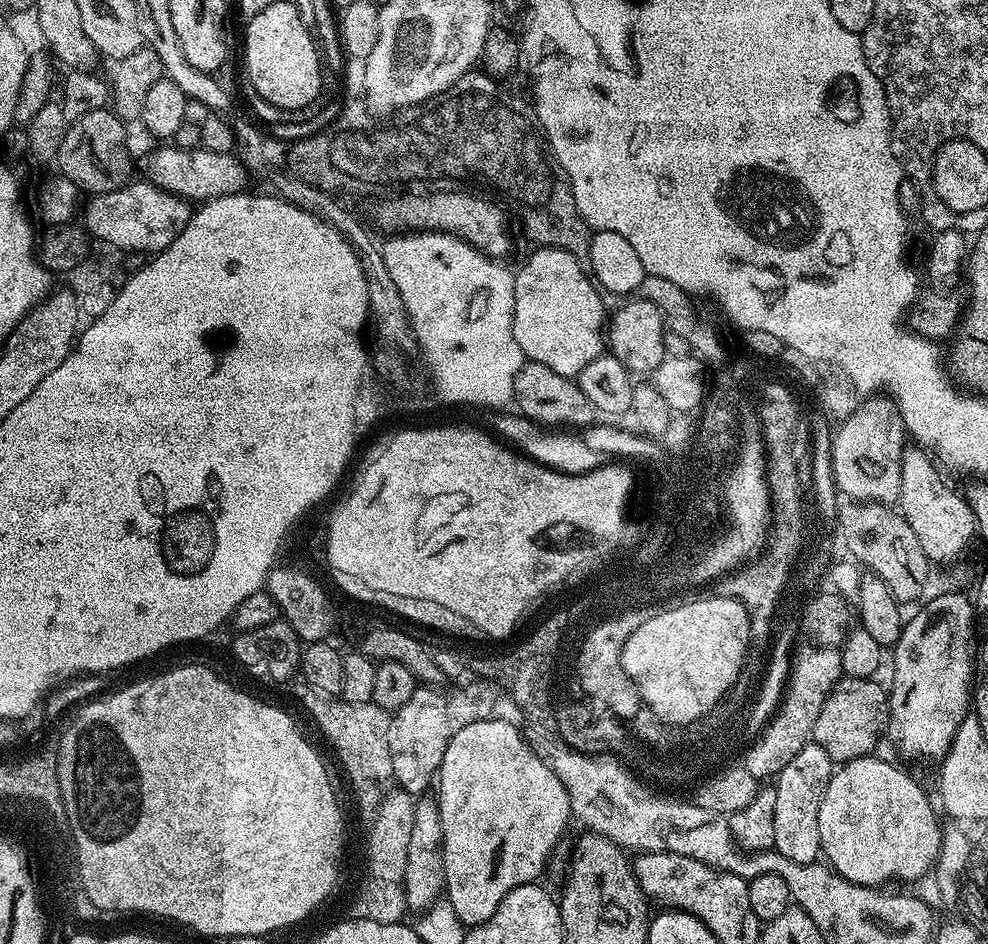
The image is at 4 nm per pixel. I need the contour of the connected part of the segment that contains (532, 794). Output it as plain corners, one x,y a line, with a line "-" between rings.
496,719
475,720
470,726
462,726
450,738
438,773
446,903
466,926
484,924
510,890
541,879
548,855
555,850
572,816
570,798
558,774
524,740
524,733
517,725
515,728
508,720

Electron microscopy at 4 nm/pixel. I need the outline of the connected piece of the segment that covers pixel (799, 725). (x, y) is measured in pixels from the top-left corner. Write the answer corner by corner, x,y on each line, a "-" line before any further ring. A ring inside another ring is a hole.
807,646
794,656
794,663
786,677
786,687
790,690
790,704
786,716
782,716
780,726
770,730
770,736
764,744
756,745
756,760
752,760
750,774
757,782
780,775
780,771
794,759
798,750
802,750
812,740
814,722
818,722
818,713
822,711
822,702
832,692
832,687
842,678
842,658
835,648

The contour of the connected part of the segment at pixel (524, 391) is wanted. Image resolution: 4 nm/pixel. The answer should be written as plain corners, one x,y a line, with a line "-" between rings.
533,360
525,362
514,378
514,404
520,407
517,409
524,419
553,430
584,430
598,420
596,407
586,394
582,394
573,377
558,374
550,370
550,366
542,366

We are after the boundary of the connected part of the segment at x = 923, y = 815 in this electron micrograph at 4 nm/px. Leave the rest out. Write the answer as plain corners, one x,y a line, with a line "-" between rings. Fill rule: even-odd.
873,754
849,760
833,771
818,810
820,851
823,859
835,868
839,876
845,876
855,884
884,886
887,880
915,882
933,871
940,854
942,824
936,821
936,812
927,794
920,789
919,782
898,765
878,757

